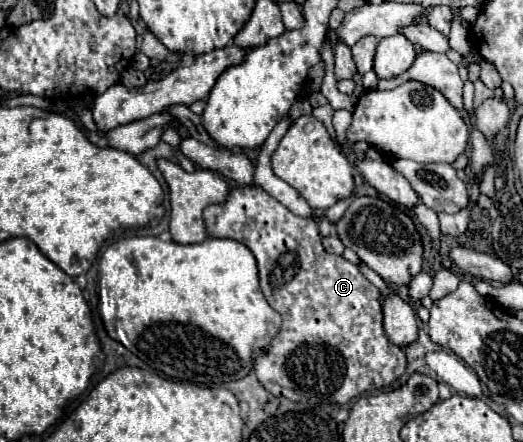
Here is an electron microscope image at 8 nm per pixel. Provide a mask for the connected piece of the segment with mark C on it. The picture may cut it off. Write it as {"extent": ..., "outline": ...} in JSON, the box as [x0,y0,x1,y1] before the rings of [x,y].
{"extent":[203,186,407,404],"outline":[[[241,186],[229,190],[225,202],[207,206],[203,210],[203,220],[211,238],[231,238],[253,252],[259,268],[261,292],[269,306],[283,318],[283,326],[273,342],[265,350],[253,350],[253,368],[259,380],[291,388],[311,404],[345,404],[355,396],[389,386],[405,372],[407,362],[403,350],[383,334],[381,304],[377,300],[381,296],[379,290],[367,282],[355,264],[343,256],[331,256],[325,252],[315,218],[293,214],[287,206],[257,186]]]}

